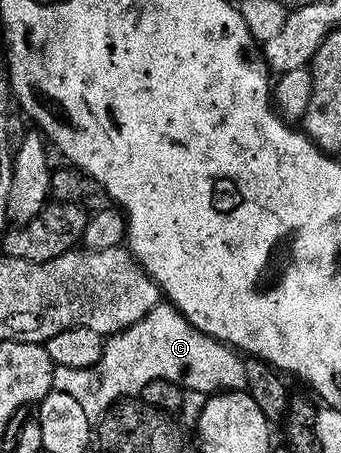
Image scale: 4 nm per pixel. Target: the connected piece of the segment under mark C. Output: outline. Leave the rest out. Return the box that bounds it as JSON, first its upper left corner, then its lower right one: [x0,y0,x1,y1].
[52,302,248,424]

